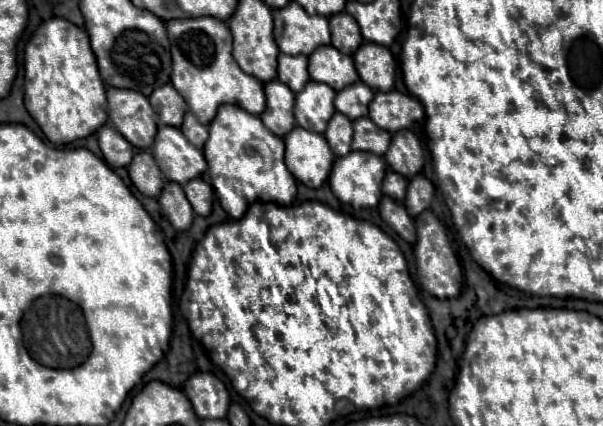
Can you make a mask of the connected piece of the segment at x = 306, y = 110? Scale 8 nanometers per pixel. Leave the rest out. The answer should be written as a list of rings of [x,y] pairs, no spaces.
[[[308,81],[306,87],[300,93],[296,93],[296,107],[294,107],[296,123],[300,127],[306,127],[308,131],[324,133],[330,117],[336,111],[334,95],[336,93],[332,87],[324,83]]]

